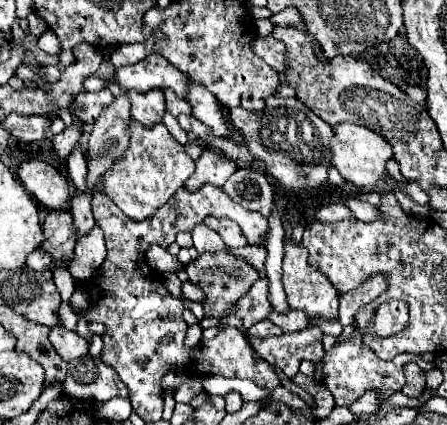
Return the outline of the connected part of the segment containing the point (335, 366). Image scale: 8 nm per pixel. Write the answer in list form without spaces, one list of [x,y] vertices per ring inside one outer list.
[[[355,333],[349,341],[345,343],[335,343],[331,351],[325,353],[323,357],[323,379],[327,389],[333,393],[337,405],[353,405],[357,399],[361,399],[367,391],[379,391],[385,395],[379,395],[381,399],[387,399],[389,395],[401,391],[405,385],[405,375],[403,369],[395,367],[389,361],[383,361],[361,343],[361,335]]]

